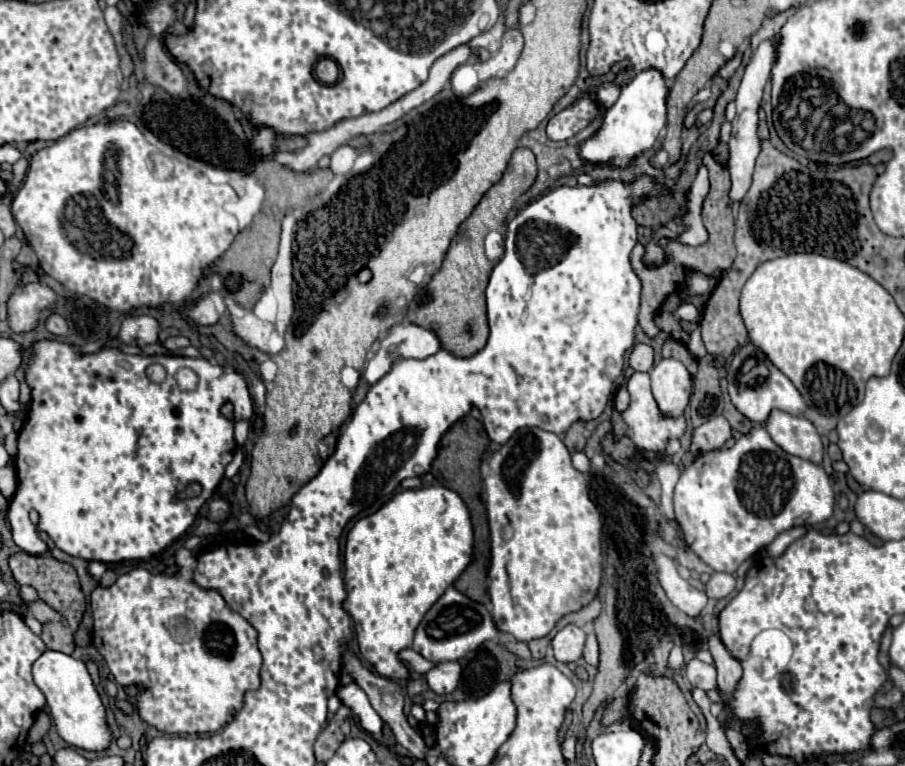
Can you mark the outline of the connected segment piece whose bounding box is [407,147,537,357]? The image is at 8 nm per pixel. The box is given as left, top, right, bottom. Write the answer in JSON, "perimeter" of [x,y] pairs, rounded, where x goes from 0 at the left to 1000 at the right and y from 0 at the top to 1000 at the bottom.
{"perimeter":[[[571,192],[556,231],[534,255],[523,278],[514,286],[514,296],[507,296],[487,351],[476,362],[472,375],[467,375],[465,383],[459,385],[459,393],[452,401],[450,416],[463,427],[478,432],[485,440],[487,456],[494,456],[503,466],[520,466],[538,448],[540,427],[536,406],[536,375],[545,343],[536,336],[534,312],[540,302],[558,294],[558,283],[569,273],[571,260],[587,244],[591,228],[591,202],[580,192]]]}

